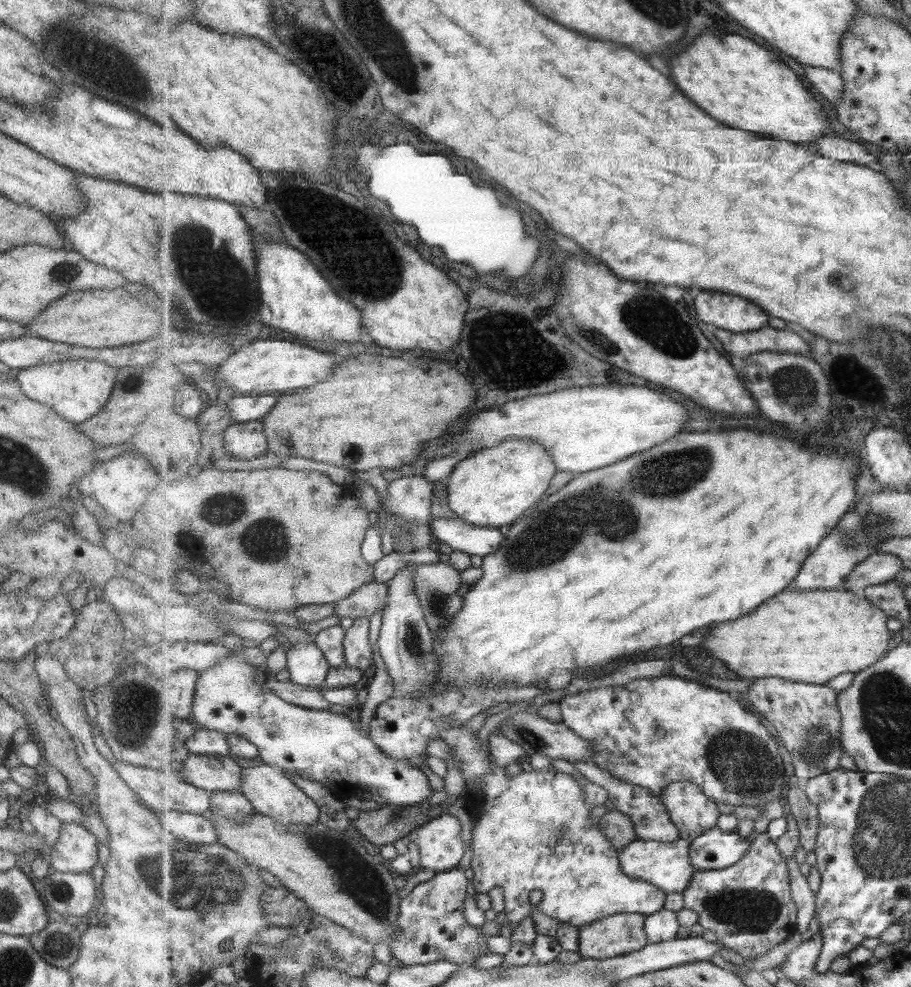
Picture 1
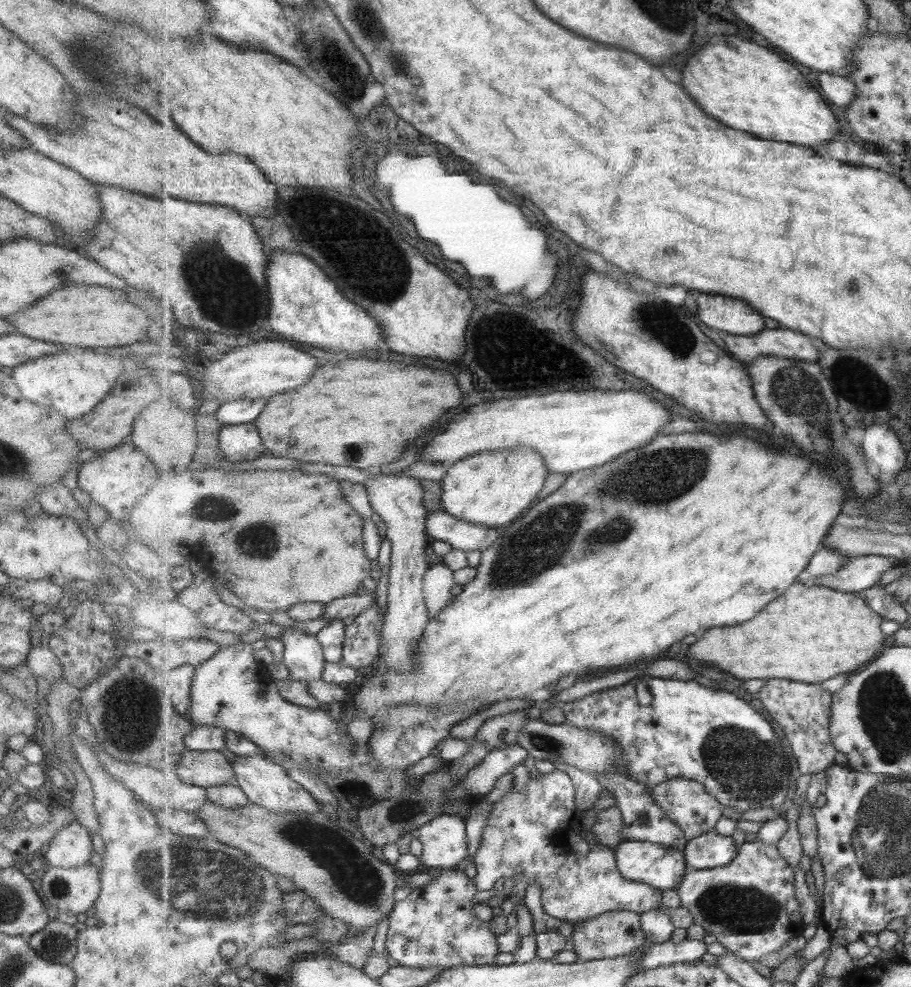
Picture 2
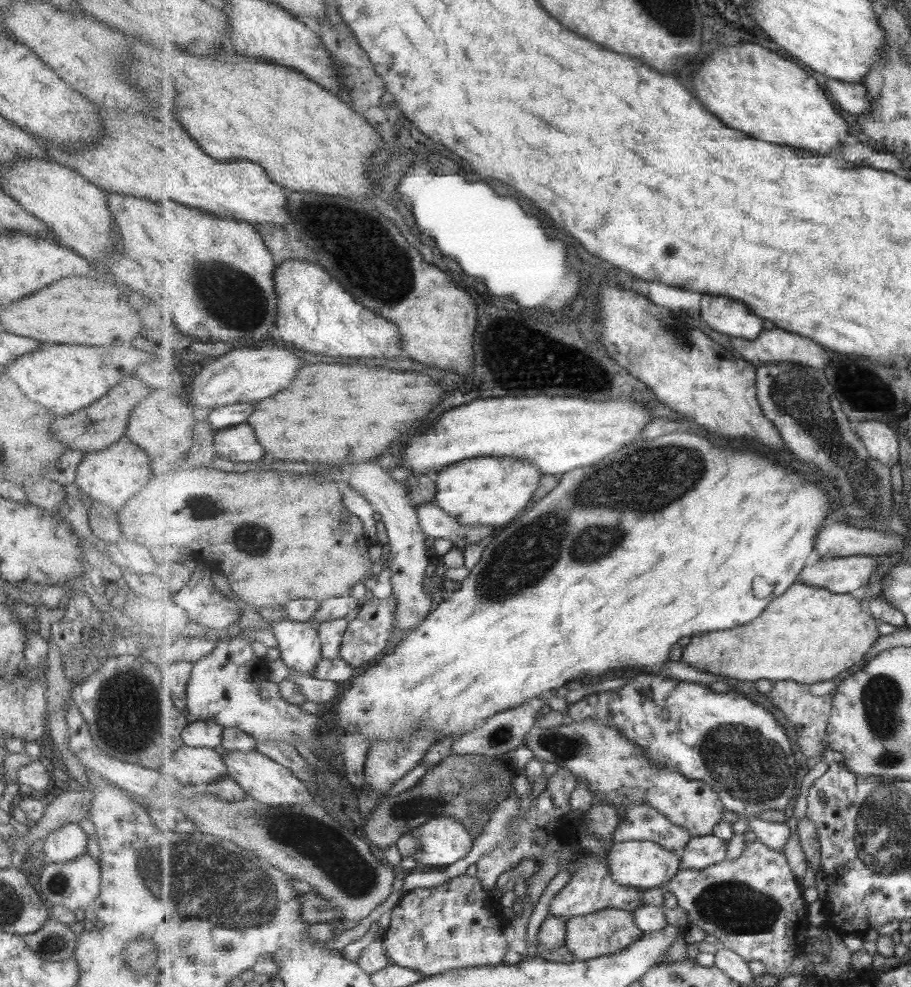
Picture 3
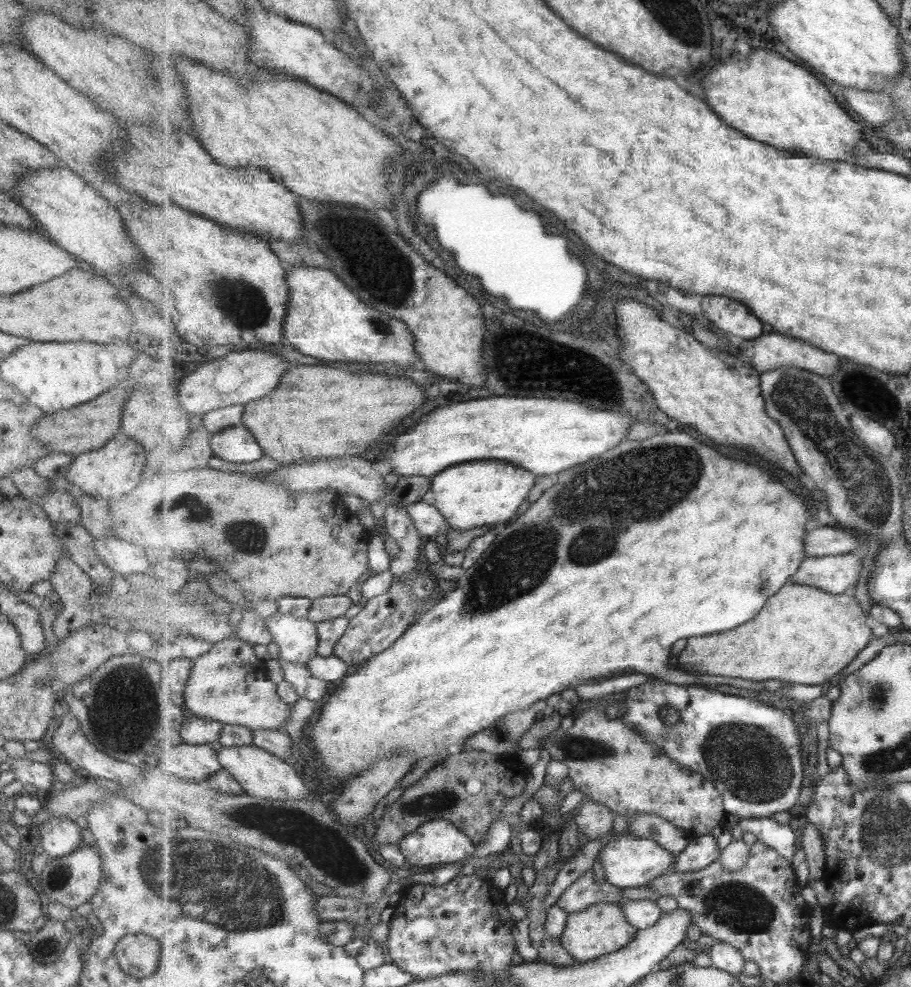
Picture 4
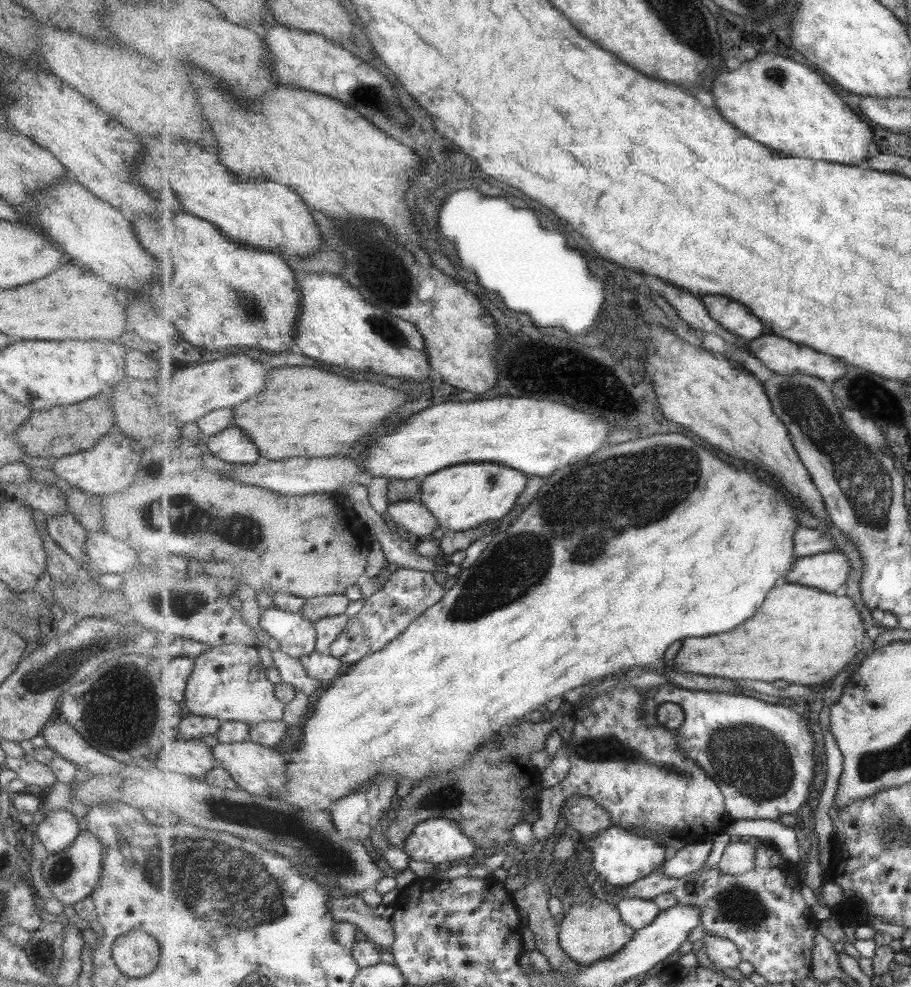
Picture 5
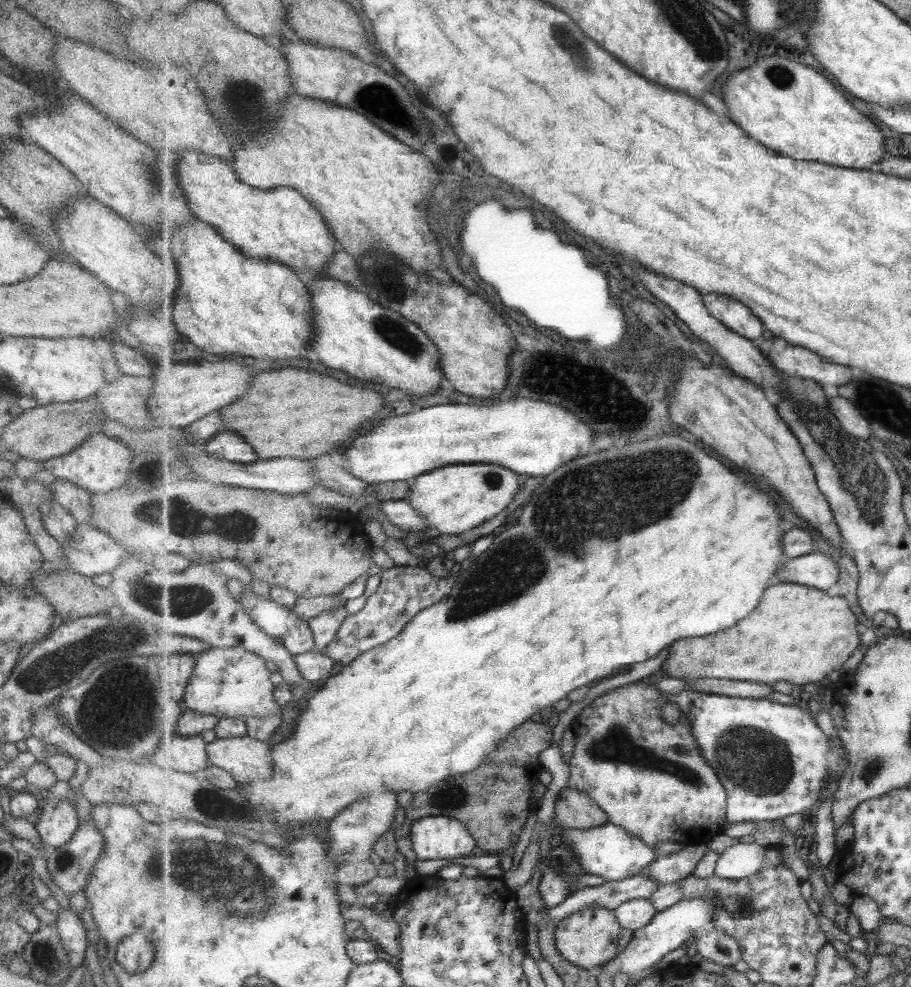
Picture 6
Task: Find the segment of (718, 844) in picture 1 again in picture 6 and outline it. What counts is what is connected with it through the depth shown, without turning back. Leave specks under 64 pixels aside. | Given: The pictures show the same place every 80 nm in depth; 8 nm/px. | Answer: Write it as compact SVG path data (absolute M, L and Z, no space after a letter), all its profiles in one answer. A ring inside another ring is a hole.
M707 844L684 846L677 853L655 859L642 874L656 880L659 884L677 883L692 875L699 861L709 850Z

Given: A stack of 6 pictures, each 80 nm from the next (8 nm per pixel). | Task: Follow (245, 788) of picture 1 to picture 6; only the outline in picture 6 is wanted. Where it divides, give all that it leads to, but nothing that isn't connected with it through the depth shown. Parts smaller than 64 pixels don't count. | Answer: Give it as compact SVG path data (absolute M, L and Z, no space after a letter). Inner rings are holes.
M249 735L216 738L207 751L210 764L228 770L239 784L264 781L274 763L272 746Z

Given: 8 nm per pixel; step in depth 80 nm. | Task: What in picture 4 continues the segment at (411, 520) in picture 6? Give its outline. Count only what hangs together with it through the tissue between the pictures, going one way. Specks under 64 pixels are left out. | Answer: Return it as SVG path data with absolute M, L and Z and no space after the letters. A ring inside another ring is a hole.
M421 500L417 504L408 507L409 517L413 518L413 523L417 526L417 531L426 539L433 539L443 534L446 537L451 534L451 525L431 500Z

